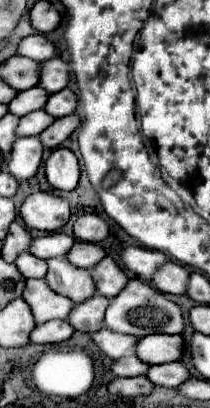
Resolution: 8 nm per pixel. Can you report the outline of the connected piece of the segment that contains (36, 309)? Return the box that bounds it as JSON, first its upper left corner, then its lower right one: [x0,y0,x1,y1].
[23,280,75,324]

